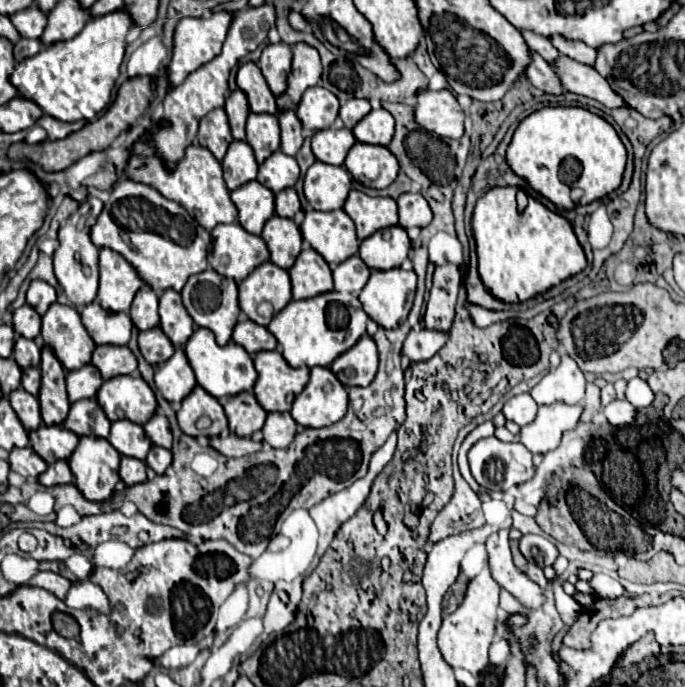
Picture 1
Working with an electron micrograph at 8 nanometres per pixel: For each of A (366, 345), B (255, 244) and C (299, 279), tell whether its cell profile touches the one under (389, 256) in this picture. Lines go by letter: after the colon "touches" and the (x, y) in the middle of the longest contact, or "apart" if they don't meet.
A: apart
B: apart
C: apart

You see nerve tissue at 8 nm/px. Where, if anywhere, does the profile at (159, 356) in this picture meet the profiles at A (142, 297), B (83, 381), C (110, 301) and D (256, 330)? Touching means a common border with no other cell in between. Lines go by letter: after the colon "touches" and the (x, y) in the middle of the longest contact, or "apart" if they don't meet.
A: touches (149, 328)
B: apart
C: apart
D: apart

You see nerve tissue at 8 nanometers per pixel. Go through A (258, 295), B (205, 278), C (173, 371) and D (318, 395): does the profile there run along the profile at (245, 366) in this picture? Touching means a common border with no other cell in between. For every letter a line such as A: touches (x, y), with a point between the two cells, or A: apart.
A: apart
B: touches (214, 335)
C: touches (190, 366)
D: apart

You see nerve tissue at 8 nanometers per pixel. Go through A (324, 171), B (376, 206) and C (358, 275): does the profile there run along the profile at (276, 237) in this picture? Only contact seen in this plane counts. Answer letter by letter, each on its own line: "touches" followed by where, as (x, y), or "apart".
A: apart
B: apart
C: apart

